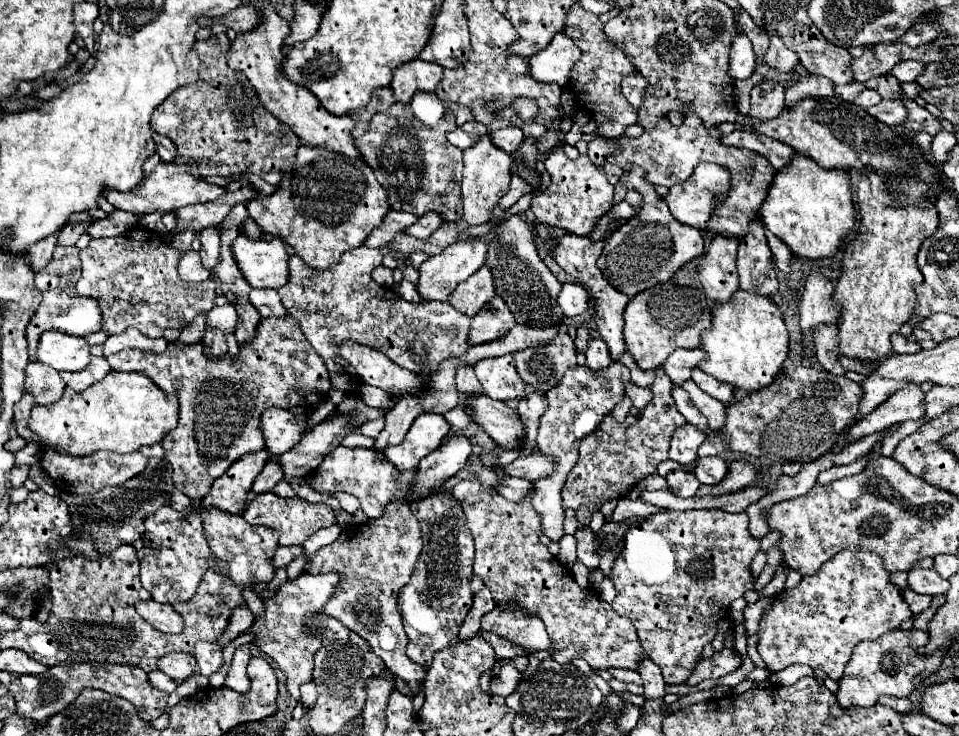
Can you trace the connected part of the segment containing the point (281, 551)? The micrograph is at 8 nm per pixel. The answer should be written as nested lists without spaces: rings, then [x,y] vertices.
[[[278,546],[278,550],[276,550],[276,568],[288,566],[294,558],[298,558],[302,554],[304,554],[302,546]]]

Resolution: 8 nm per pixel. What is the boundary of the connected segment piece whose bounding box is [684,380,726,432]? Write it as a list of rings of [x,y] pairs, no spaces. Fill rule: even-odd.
[[[688,380],[684,384],[684,390],[688,390],[690,400],[696,404],[696,408],[708,418],[708,428],[718,432],[720,428],[724,428],[726,424],[726,404],[718,402],[716,398],[708,396],[706,392],[702,392],[696,384],[692,384],[692,380]]]

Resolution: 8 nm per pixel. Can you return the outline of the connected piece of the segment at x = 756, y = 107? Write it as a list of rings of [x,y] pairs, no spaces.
[[[764,78],[752,88],[752,108],[750,116],[760,116],[762,120],[776,118],[784,108],[784,86],[778,80]]]

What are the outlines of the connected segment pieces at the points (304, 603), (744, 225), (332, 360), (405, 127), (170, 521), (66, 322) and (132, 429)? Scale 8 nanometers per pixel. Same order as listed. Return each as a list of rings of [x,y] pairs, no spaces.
[[[302,572],[296,580],[288,580],[278,588],[274,594],[274,604],[272,598],[264,600],[264,614],[254,618],[254,624],[248,628],[250,634],[256,638],[250,642],[250,646],[256,646],[262,654],[272,658],[276,666],[286,674],[286,688],[292,698],[300,700],[300,686],[304,682],[312,680],[312,668],[314,668],[314,654],[322,646],[322,638],[316,632],[308,632],[302,626],[310,620],[316,618],[314,614],[324,612],[324,604],[332,598],[340,584],[342,576],[338,572],[328,572],[328,574],[308,574]]]
[[[686,106],[684,108],[684,122],[678,128],[674,128],[668,122],[668,118],[662,118],[654,130],[644,132],[640,138],[620,136],[622,150],[612,154],[608,158],[608,162],[618,164],[626,172],[632,166],[640,166],[640,168],[644,168],[644,180],[648,184],[666,186],[666,188],[676,186],[676,184],[684,184],[684,180],[688,180],[694,174],[694,168],[700,162],[714,162],[714,164],[726,166],[728,172],[732,174],[730,190],[724,196],[724,200],[720,200],[716,204],[716,208],[712,212],[714,218],[708,220],[704,230],[712,232],[716,236],[740,240],[742,236],[746,236],[752,222],[760,222],[760,206],[762,206],[762,200],[768,196],[768,190],[770,190],[772,180],[776,176],[776,168],[758,152],[722,144],[720,142],[722,136],[724,136],[724,132],[720,128],[704,126],[700,116],[696,116],[696,112],[690,106]]]
[[[360,246],[352,252],[344,254],[344,260],[340,264],[334,264],[328,268],[328,272],[312,272],[312,268],[304,268],[304,262],[292,254],[288,268],[290,268],[290,278],[288,282],[278,288],[278,294],[282,298],[284,308],[288,310],[290,316],[294,316],[300,322],[300,328],[312,348],[324,360],[328,372],[330,372],[330,382],[332,386],[345,393],[357,394],[361,380],[354,368],[350,367],[337,351],[338,344],[342,340],[354,340],[364,346],[370,346],[374,350],[380,350],[386,354],[394,364],[410,370],[410,372],[432,372],[440,360],[448,356],[462,356],[470,346],[466,344],[468,338],[468,328],[470,328],[470,318],[456,312],[450,304],[446,302],[422,302],[414,304],[404,300],[400,294],[396,294],[392,288],[380,286],[372,280],[372,270],[382,264],[384,254],[380,250],[372,250],[366,246]]]
[[[420,92],[412,98],[408,104],[396,102],[388,112],[372,116],[370,130],[356,138],[356,148],[360,148],[364,160],[374,170],[376,178],[388,192],[388,202],[394,210],[412,212],[416,216],[422,216],[430,210],[440,212],[446,216],[446,220],[460,220],[464,214],[462,194],[460,194],[460,180],[462,180],[462,150],[456,146],[450,146],[446,140],[446,134],[456,128],[456,110],[458,104],[454,102],[442,102],[434,92]]]
[[[164,506],[148,516],[144,524],[144,558],[140,560],[140,580],[144,588],[152,594],[156,602],[172,604],[178,600],[190,600],[198,588],[200,578],[208,570],[210,556],[210,548],[204,540],[200,512],[196,508],[178,512],[172,506]]]
[[[58,246],[54,250],[54,256],[48,262],[48,266],[36,274],[36,288],[42,292],[44,300],[38,306],[36,314],[32,316],[32,320],[28,322],[28,328],[26,328],[30,354],[36,352],[36,344],[40,340],[40,334],[46,332],[46,330],[60,330],[60,332],[66,332],[70,336],[82,336],[82,338],[100,330],[100,320],[102,320],[100,306],[96,304],[96,300],[82,298],[76,292],[78,278],[80,278],[78,248],[76,246],[68,246],[68,248]]]
[[[112,372],[112,376],[106,376],[100,380],[100,384],[92,384],[84,392],[74,392],[72,388],[64,388],[64,394],[60,400],[36,406],[32,408],[32,418],[28,422],[28,428],[36,434],[36,442],[42,450],[54,448],[56,452],[70,454],[70,456],[88,456],[96,450],[110,450],[116,454],[136,452],[140,446],[156,444],[162,440],[162,436],[170,430],[174,430],[178,424],[178,400],[166,398],[164,392],[156,388],[146,376],[140,376],[136,372]]]

